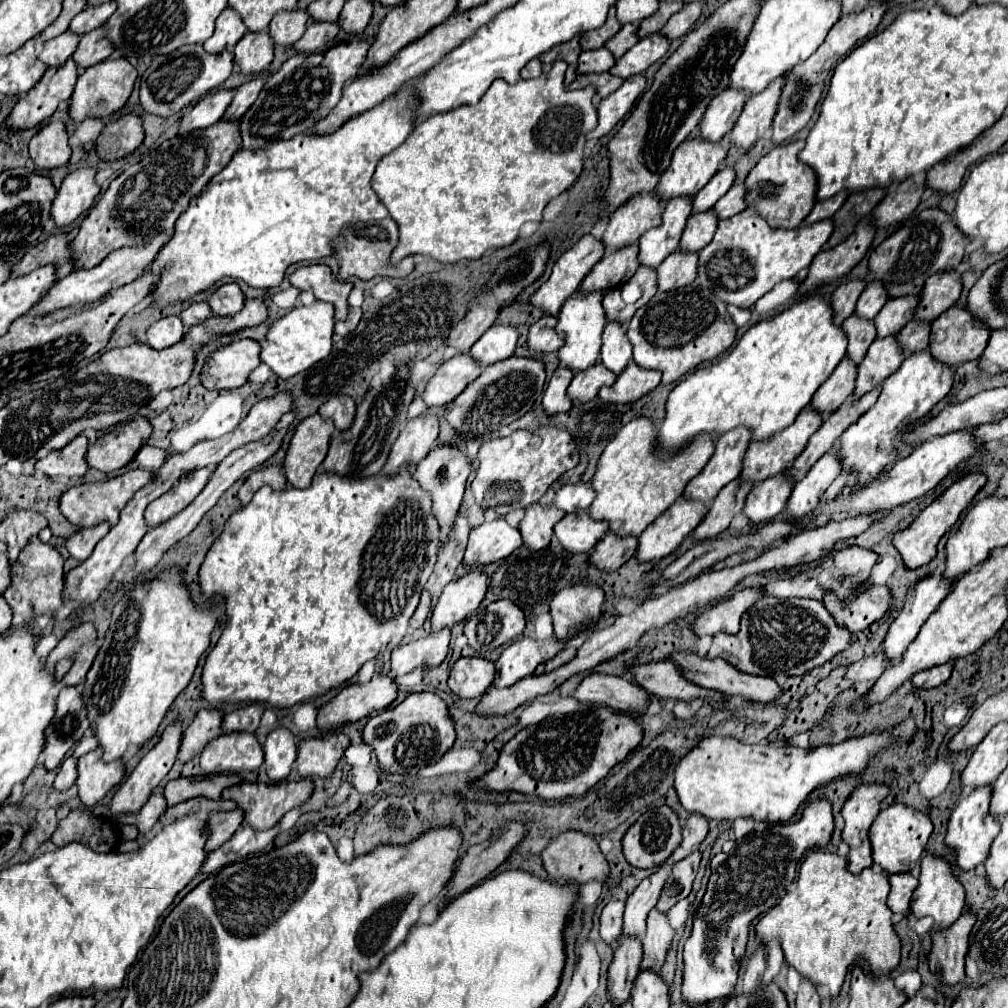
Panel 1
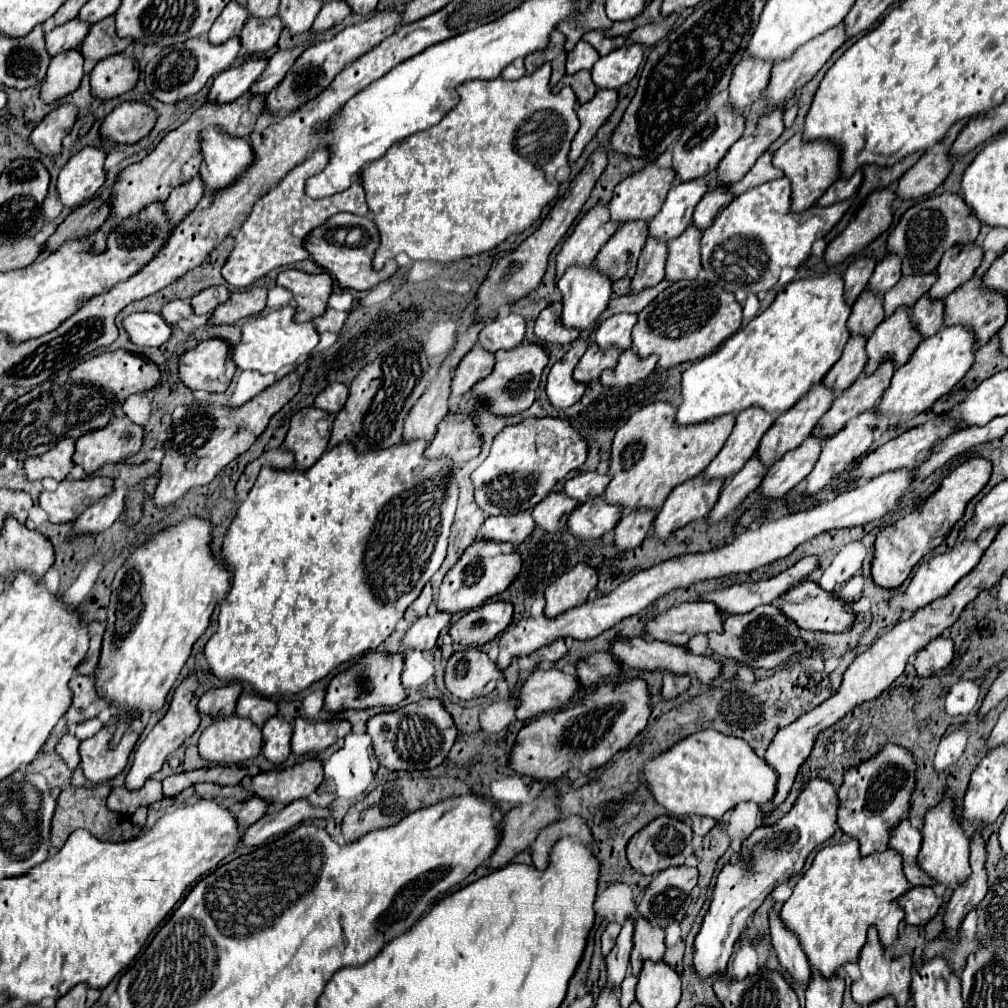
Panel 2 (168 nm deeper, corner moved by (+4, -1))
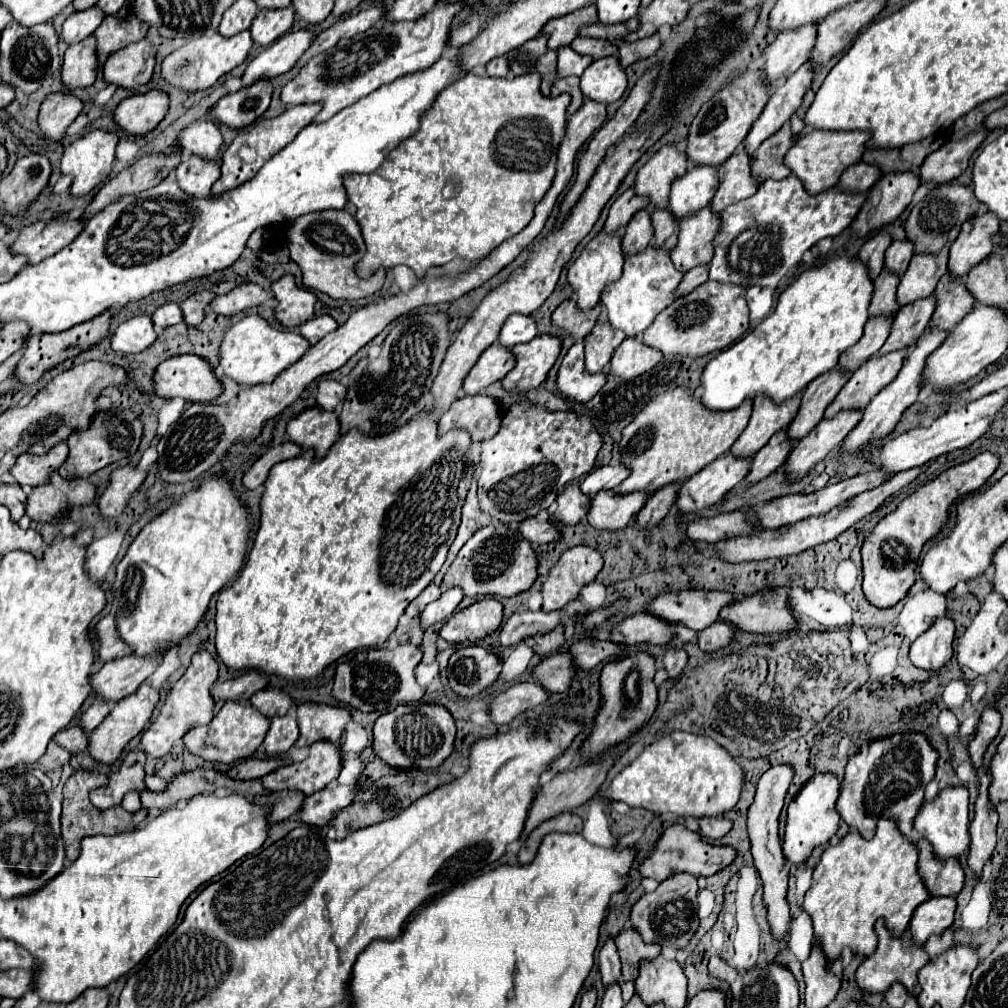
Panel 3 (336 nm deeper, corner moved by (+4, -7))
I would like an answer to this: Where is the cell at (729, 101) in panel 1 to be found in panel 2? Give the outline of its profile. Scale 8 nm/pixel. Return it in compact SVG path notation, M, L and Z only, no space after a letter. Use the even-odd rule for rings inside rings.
M745 50L745 56L735 66L729 82L729 104L743 112L745 106L749 106L753 100L759 100L771 80L771 68L771 62L755 58Z

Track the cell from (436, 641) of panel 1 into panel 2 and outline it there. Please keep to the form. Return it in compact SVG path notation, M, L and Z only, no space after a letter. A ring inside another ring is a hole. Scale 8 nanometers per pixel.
M435 612L427 616L419 616L411 630L405 634L403 644L417 650L429 650L435 646L437 636L443 626L447 626L451 620L451 612Z

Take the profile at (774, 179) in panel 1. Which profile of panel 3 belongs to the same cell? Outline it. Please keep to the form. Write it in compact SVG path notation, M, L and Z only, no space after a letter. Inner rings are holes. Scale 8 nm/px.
M813 130L801 136L785 154L785 166L803 182L809 194L821 194L833 186L837 186L839 176L861 158L865 150L865 142L869 140L867 132L827 132Z

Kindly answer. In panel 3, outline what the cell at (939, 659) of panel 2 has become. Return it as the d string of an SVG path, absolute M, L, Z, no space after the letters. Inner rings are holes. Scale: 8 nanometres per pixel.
M947 616L937 618L933 626L911 644L911 662L921 670L939 670L947 666L947 662L953 658L953 638L953 620Z

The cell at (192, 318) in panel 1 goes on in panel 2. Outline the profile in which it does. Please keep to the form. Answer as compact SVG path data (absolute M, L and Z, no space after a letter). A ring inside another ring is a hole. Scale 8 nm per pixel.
M171 300L161 308L161 316L169 326L177 324L183 318L189 318L191 314L193 314L193 310L191 310L189 302L185 302L185 300Z

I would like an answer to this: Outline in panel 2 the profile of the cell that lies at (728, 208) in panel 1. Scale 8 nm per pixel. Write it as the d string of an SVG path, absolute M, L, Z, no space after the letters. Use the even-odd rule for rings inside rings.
M765 150L765 152L757 158L757 162L753 164L753 168L751 168L741 180L737 180L737 182L731 186L731 192L733 192L735 196L739 196L741 192L745 192L745 188L753 188L755 184L765 184L765 182L769 182L769 180L773 180L773 178L781 178L783 172L771 164L771 158L773 158L773 152L767 152L767 150Z

